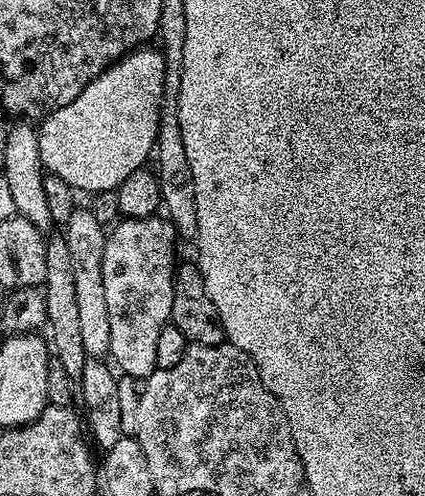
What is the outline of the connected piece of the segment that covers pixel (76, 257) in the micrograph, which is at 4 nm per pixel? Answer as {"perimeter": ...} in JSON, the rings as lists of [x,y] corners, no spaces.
{"perimeter":[[[79,206],[76,207],[75,213],[71,215],[61,233],[68,243],[70,261],[73,264],[82,345],[85,346],[88,357],[106,357],[111,351],[111,343],[109,342],[109,306],[105,306],[105,278],[103,277],[103,251],[107,241],[105,225],[97,222],[90,207]]]}

